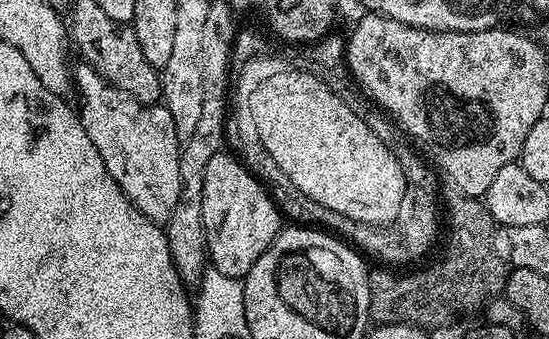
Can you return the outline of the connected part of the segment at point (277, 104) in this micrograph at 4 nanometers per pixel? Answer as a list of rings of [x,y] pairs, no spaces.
[[[302,69],[277,73],[251,92],[248,108],[251,109],[264,148],[276,160],[284,176],[288,176],[288,180],[292,180],[309,200],[324,205],[332,212],[340,212],[340,216],[379,228],[393,223],[390,221],[403,213],[408,181],[401,164],[376,136],[376,132],[369,128],[365,117],[358,115],[351,103],[344,101],[317,75]]]

